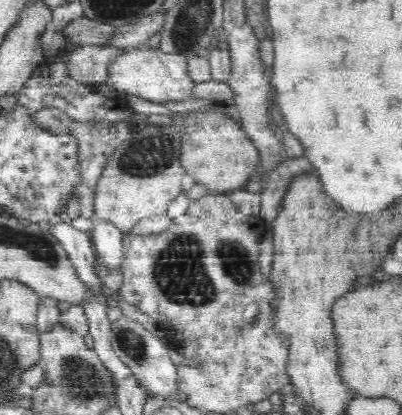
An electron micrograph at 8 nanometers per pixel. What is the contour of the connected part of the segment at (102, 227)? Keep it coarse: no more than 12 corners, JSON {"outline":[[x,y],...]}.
{"outline":[[94,219],[100,264],[119,268],[125,234],[110,219]]}

